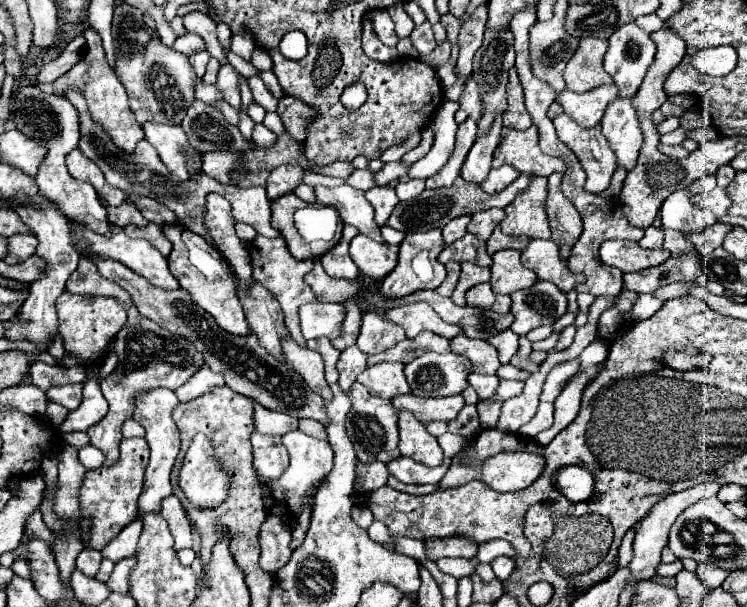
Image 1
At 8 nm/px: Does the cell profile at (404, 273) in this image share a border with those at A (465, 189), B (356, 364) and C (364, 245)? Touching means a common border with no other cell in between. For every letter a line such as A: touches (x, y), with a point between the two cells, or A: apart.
A: touches (423, 230)
B: apart
C: touches (395, 264)

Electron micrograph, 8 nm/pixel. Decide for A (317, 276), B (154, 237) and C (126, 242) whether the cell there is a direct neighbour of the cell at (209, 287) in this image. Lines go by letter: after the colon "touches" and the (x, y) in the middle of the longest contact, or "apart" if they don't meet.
A: apart
B: touches (167, 239)
C: touches (172, 273)

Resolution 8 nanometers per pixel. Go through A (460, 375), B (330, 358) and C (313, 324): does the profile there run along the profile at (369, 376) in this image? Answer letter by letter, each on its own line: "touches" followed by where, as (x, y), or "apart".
A: touches (406, 379)
B: apart
C: apart

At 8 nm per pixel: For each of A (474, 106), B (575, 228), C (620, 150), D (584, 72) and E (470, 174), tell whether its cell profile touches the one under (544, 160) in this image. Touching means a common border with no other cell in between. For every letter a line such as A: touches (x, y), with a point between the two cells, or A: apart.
A: apart
B: touches (554, 173)
C: apart
D: apart
E: touches (496, 147)

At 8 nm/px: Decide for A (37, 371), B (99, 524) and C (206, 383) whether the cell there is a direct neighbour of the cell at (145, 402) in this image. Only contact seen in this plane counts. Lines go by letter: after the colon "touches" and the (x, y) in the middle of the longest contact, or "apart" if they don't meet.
A: apart
B: touches (144, 476)
C: touches (176, 396)

